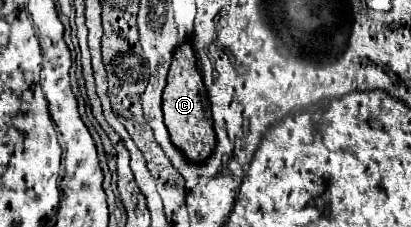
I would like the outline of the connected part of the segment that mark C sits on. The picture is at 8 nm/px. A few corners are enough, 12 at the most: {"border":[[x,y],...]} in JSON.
{"border":[[190,40],[174,48],[162,112],[188,160],[212,154],[210,102]]}

